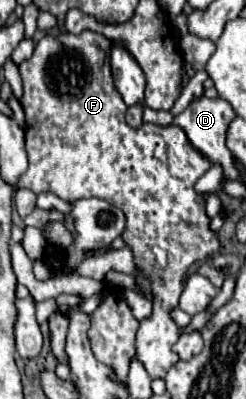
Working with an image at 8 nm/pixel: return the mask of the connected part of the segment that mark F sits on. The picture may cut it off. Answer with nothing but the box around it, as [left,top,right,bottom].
[18,31,220,379]

